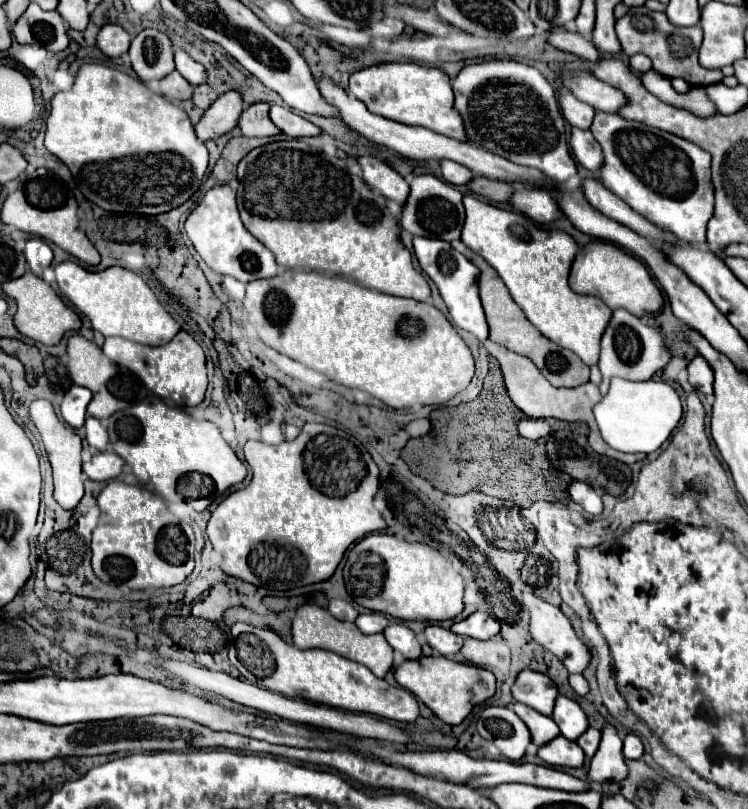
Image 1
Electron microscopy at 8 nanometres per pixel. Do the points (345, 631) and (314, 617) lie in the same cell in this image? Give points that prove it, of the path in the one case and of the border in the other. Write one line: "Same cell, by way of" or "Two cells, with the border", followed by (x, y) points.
Same cell, by way of (328, 622)

